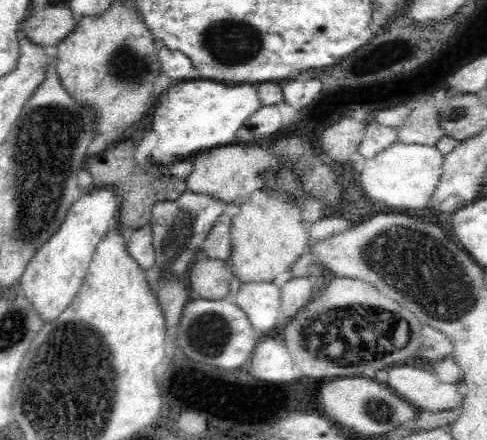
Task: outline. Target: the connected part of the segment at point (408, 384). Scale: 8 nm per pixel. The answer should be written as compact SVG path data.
M392 366L386 368L386 376L385 385L420 411L441 411L462 405L463 398L455 384L438 380L430 368Z

